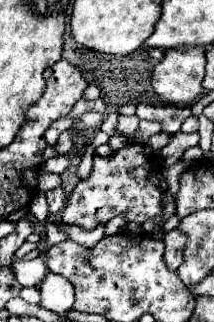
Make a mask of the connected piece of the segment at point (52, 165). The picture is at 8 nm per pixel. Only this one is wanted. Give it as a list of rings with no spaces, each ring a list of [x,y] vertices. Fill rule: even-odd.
[[[57,155],[51,157],[43,163],[43,171],[51,171],[51,173],[63,173],[71,163],[71,155]]]

